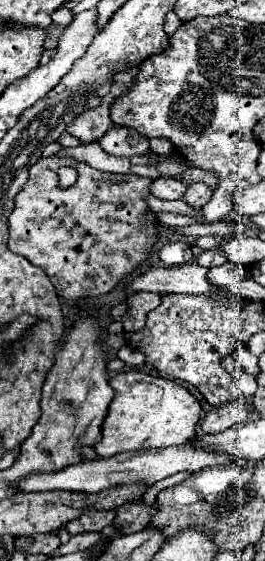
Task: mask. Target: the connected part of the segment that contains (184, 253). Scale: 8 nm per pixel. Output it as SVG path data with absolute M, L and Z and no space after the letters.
M172 242L172 244L164 244L160 248L160 260L164 262L164 266L182 266L186 262L190 262L194 258L192 250L188 244L184 242Z

